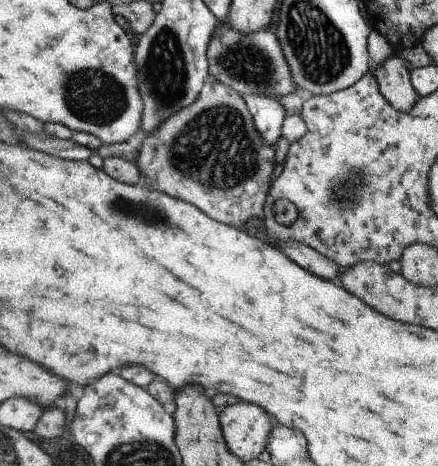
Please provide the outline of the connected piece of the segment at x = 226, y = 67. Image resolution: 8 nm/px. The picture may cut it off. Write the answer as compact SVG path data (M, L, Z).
M222 21L222 25L218 25L218 33L210 37L206 59L209 61L209 78L232 87L243 98L244 95L260 93L260 95L270 95L280 99L298 89L290 73L290 65L286 61L281 42L270 29L242 35L234 31L227 21Z

